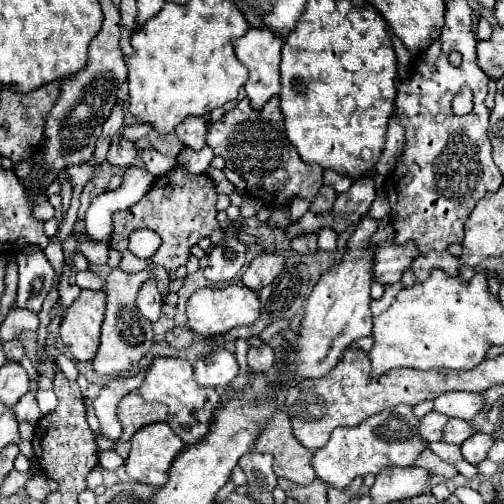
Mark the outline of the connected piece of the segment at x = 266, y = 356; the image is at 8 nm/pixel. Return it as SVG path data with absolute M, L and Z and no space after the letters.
M260 344L260 346L250 346L248 350L248 366L252 370L268 370L274 364L274 348L270 344Z

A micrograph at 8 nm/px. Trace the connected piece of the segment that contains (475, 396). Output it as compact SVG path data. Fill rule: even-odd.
M444 392L434 400L434 410L448 414L450 418L472 420L476 414L484 410L484 394L482 392Z

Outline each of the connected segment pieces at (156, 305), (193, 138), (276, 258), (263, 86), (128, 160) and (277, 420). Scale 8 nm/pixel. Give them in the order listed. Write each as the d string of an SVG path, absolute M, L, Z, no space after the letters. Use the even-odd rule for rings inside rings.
M148 278L140 292L138 292L138 298L136 298L136 306L140 310L140 314L144 318L148 318L150 322L156 322L158 316L160 316L160 308L162 308L162 298L160 298L160 292L156 288L156 280L154 278Z
M188 116L184 118L184 122L180 122L180 126L176 126L176 136L178 140L194 150L200 150L206 146L206 118L204 116Z
M264 252L258 254L242 276L242 284L250 290L260 290L268 286L280 272L284 270L284 256L278 252Z
M248 30L242 38L238 38L234 42L234 50L236 50L236 58L248 68L248 80L244 84L246 96L250 100L250 106L254 110L262 110L264 104L278 96L280 92L280 74L278 74L278 64L280 64L280 50L282 50L284 40L282 38L272 38L272 34L268 34L266 30Z
M122 140L122 142L112 142L110 150L108 150L108 164L112 166L132 166L134 160L138 158L138 148L134 142L130 140Z
M278 410L278 414L274 414L270 426L260 434L256 450L272 452L276 476L288 478L296 484L314 482L316 474L310 466L312 454L292 434L292 424L284 410Z

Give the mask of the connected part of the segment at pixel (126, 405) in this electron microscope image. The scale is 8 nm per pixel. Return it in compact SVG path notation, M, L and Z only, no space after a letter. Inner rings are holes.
M138 390L130 392L124 400L118 404L118 420L122 422L122 436L114 442L114 450L126 458L131 446L132 434L152 422L164 422L168 418L168 408L160 402L146 402ZM134 430L134 432L130 432Z

